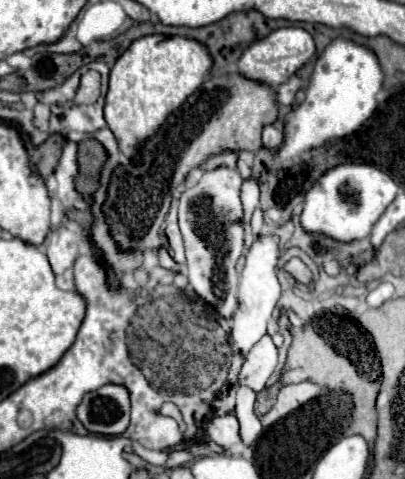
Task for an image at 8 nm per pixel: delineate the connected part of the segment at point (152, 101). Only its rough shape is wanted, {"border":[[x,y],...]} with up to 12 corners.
{"border":[[140,37],[104,117],[128,159],[208,79],[204,45]]}

